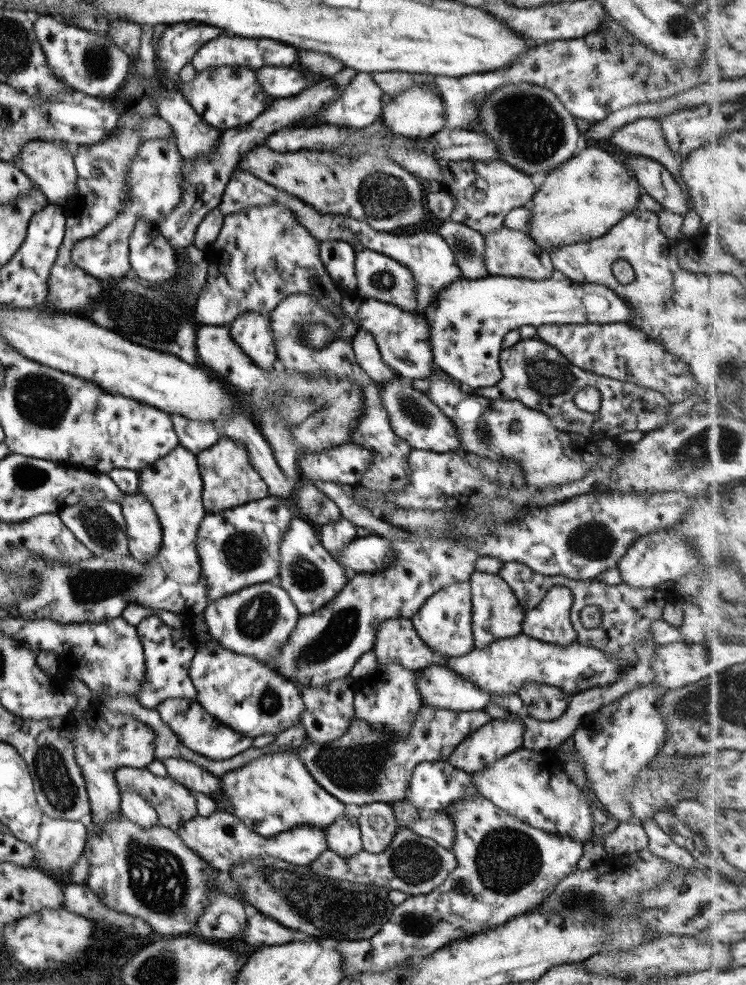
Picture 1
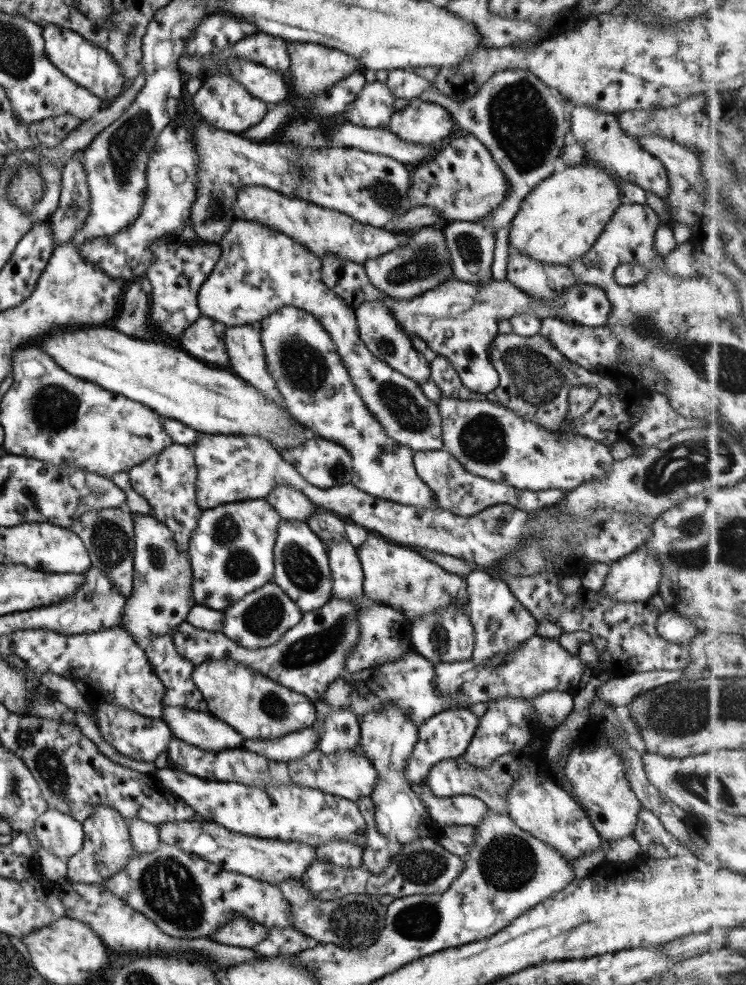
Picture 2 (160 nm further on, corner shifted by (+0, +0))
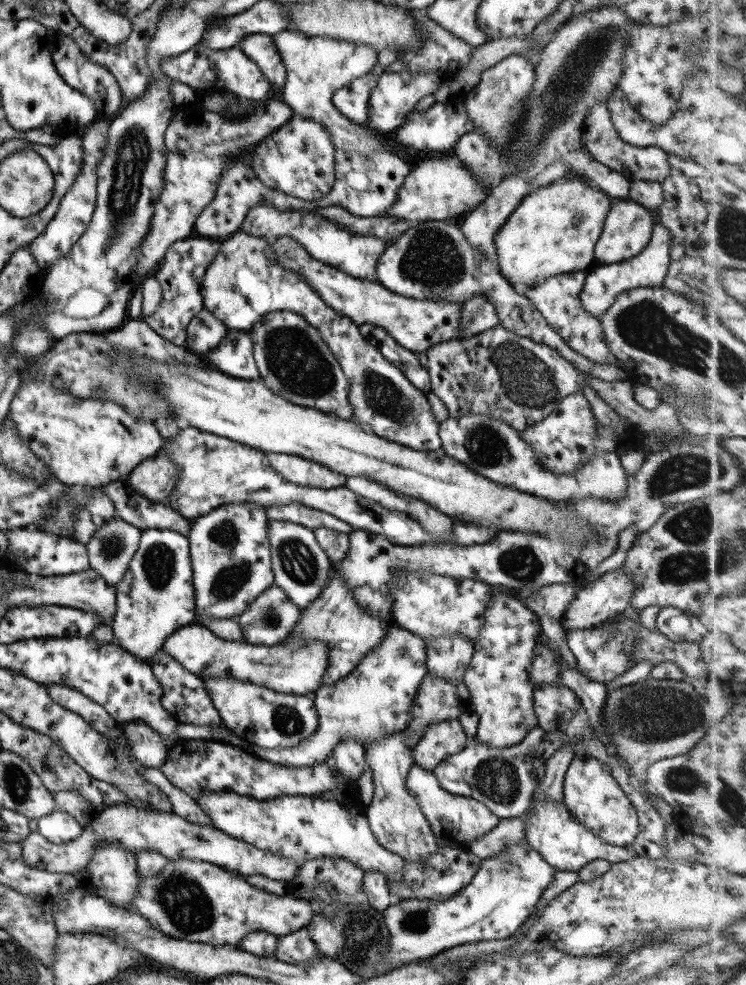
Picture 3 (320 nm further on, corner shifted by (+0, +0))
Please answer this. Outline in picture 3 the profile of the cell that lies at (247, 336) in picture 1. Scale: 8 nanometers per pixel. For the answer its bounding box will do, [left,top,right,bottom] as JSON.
[204,329,260,378]

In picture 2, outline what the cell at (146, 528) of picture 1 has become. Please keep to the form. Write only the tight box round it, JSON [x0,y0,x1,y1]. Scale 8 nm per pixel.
[120,513,194,649]

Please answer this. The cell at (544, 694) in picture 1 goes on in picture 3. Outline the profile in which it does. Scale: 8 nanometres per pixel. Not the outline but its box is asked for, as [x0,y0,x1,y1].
[532,684,581,732]

